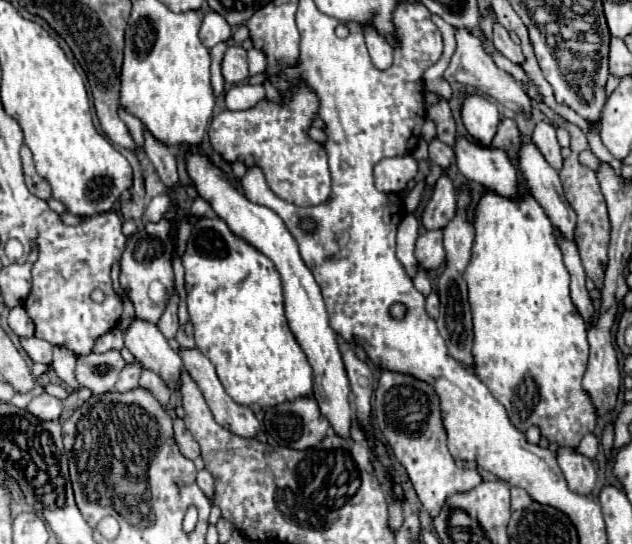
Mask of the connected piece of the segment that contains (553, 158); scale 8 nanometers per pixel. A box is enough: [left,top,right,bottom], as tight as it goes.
[532,122,562,172]

